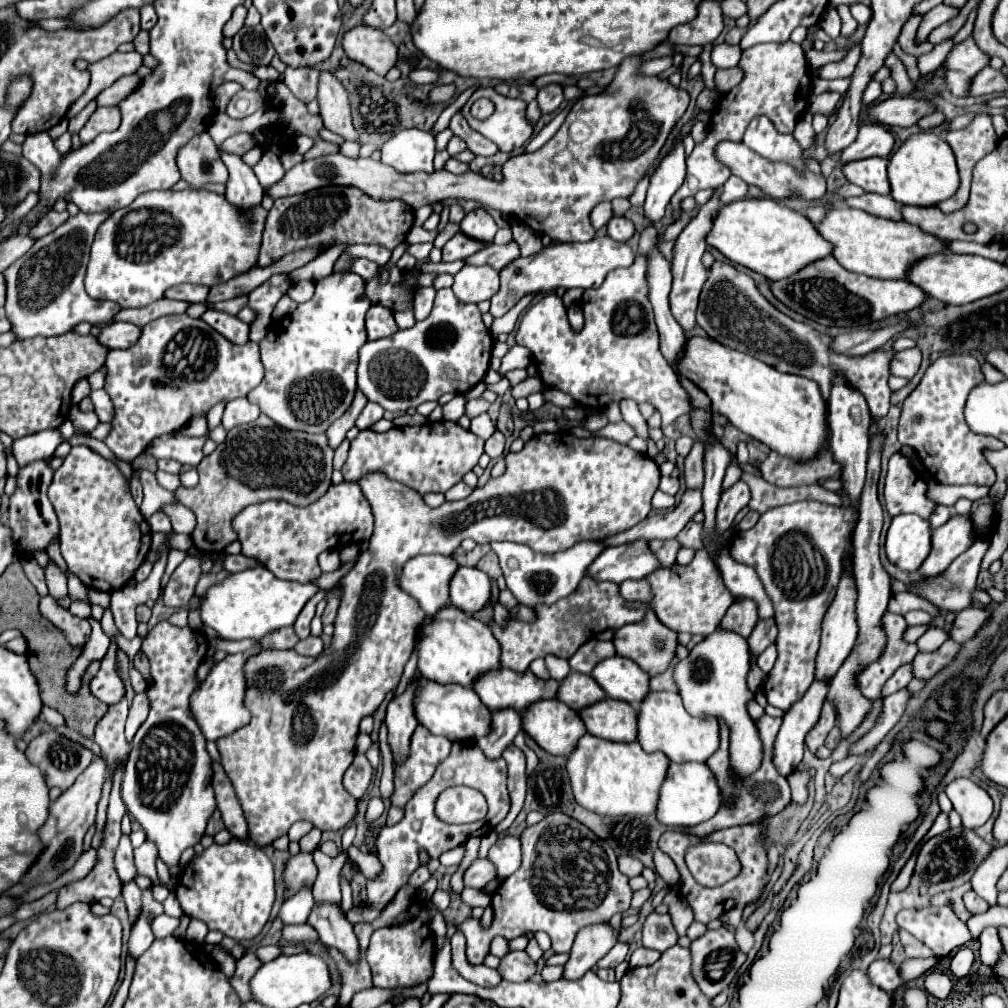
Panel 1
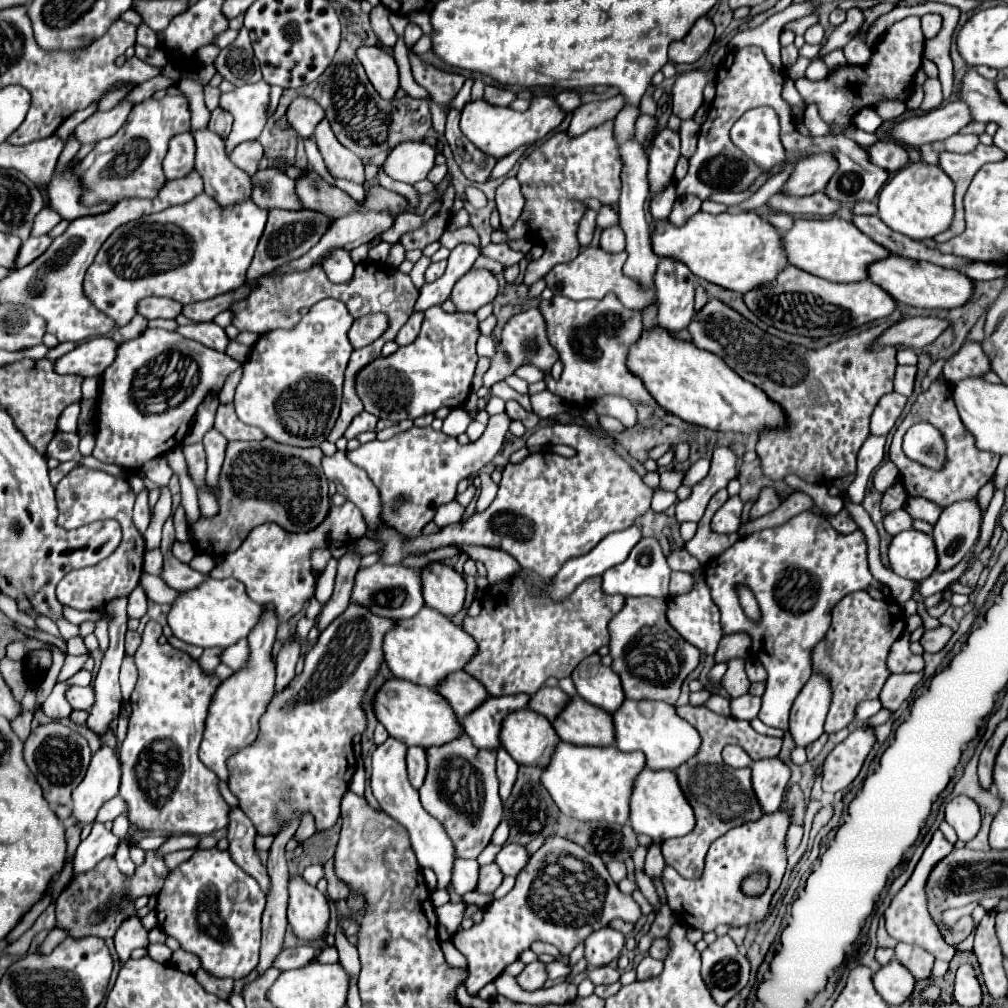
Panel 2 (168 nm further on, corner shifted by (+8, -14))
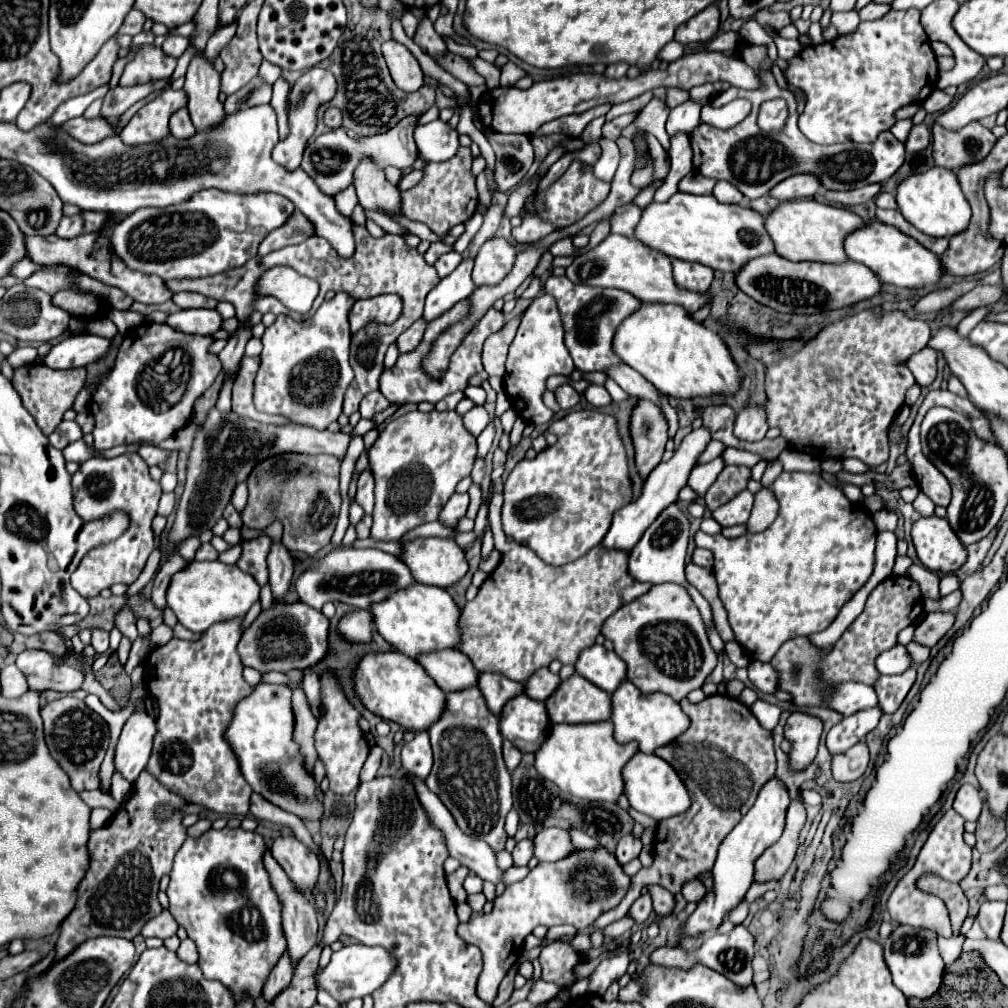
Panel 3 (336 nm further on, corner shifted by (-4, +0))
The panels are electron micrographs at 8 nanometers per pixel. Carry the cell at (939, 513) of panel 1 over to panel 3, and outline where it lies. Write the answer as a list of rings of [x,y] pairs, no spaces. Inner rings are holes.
[[[923,492],[915,498],[913,508],[915,508],[921,516],[933,516],[933,514],[935,514],[935,504],[933,504],[933,500],[929,500]]]

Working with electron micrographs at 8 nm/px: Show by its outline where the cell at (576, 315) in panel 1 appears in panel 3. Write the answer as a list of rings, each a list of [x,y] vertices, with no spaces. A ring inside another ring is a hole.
[[[591,384],[591,386],[585,390],[585,398],[587,398],[587,402],[593,404],[595,408],[603,408],[603,406],[609,406],[609,404],[611,404],[609,392],[607,392],[603,386],[595,386],[595,384]]]

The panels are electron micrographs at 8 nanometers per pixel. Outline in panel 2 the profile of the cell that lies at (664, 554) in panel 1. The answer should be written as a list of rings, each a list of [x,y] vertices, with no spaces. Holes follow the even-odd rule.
[[[681,550],[681,552],[671,552],[671,556],[667,556],[667,564],[671,570],[681,570],[681,572],[689,572],[693,574],[693,570],[701,568],[701,562],[687,554],[687,550]]]

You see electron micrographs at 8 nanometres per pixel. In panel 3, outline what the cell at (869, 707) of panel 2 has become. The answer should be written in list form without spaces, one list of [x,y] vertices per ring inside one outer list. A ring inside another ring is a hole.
[[[857,682],[839,684],[839,688],[835,688],[833,692],[833,698],[827,702],[829,708],[841,712],[843,716],[855,714],[865,708],[873,708],[877,704],[879,704],[879,698],[875,688],[867,684],[857,684]]]

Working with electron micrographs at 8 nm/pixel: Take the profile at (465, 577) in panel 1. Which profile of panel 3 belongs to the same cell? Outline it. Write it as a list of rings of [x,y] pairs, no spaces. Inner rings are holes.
[[[419,538],[403,544],[403,550],[401,560],[407,560],[419,584],[449,588],[469,570],[465,552],[453,538]]]

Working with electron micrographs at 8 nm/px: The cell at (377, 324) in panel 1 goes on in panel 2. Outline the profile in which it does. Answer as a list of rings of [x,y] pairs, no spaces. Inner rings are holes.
[[[367,314],[353,322],[351,330],[347,332],[347,338],[353,348],[363,348],[375,342],[383,330],[387,330],[387,316],[385,314]]]

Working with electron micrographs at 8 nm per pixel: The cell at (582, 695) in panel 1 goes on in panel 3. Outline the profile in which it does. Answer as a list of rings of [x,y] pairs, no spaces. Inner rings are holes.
[[[541,668],[539,672],[535,672],[535,676],[531,676],[531,680],[525,684],[525,694],[533,700],[541,700],[545,702],[561,684],[561,678],[557,674],[553,674],[549,668]]]

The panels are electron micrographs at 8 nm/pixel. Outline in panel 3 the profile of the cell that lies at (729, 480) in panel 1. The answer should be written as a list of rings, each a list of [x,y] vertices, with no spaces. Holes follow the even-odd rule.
[[[725,466],[705,494],[709,512],[717,510],[725,502],[729,502],[737,492],[747,488],[749,478],[751,478],[751,472],[747,466]]]

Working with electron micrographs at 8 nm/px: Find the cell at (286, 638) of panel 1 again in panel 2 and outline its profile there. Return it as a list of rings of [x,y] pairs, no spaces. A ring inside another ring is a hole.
[[[263,606],[263,618],[259,620],[259,626],[251,630],[249,634],[249,646],[251,646],[251,658],[249,666],[245,670],[235,672],[231,678],[223,680],[213,696],[213,704],[209,708],[209,716],[205,722],[205,734],[199,748],[199,758],[207,768],[211,768],[219,780],[229,782],[229,766],[227,760],[237,754],[241,748],[251,746],[255,738],[259,736],[259,718],[265,714],[273,694],[275,694],[275,664],[271,660],[271,648],[275,642],[277,632],[277,618],[275,618],[275,606]]]

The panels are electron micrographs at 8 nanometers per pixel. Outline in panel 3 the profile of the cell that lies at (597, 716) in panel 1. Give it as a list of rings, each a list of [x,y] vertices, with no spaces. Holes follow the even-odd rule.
[[[579,674],[563,680],[545,704],[555,724],[591,724],[611,720],[611,694]]]

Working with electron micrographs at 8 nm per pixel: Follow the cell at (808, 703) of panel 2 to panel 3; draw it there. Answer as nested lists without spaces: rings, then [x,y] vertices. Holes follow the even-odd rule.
[[[799,710],[791,712],[785,726],[785,738],[793,742],[789,758],[795,770],[807,768],[807,764],[815,758],[821,732],[823,732],[823,720],[819,716]]]

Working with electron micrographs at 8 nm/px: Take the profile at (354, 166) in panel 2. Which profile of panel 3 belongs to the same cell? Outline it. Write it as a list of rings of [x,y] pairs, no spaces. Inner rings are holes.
[[[371,156],[361,158],[357,164],[353,186],[363,208],[385,208],[387,212],[399,212],[399,190],[385,178],[385,172]]]

